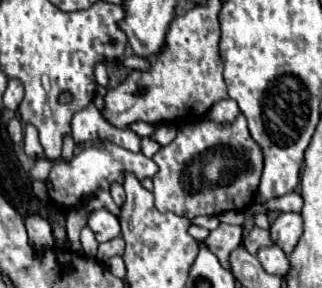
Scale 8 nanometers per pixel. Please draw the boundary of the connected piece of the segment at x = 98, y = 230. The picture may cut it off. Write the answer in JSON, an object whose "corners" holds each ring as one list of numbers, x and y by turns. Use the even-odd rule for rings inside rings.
{"corners":[[106,209,92,211,90,219,88,219,88,227,94,231,98,243,106,243,106,241,110,241,110,239,120,235,120,221,118,221,118,217,112,215]]}

